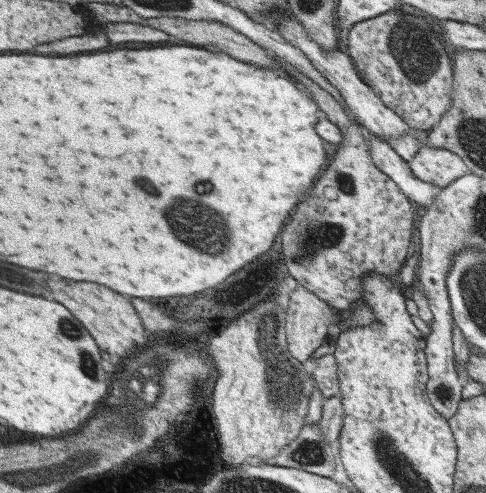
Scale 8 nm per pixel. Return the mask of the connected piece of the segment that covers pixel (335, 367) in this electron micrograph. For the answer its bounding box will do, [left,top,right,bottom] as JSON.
[306,353,341,398]

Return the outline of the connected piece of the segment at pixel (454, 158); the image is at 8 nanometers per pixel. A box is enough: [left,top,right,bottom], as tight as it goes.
[407,144,468,188]

